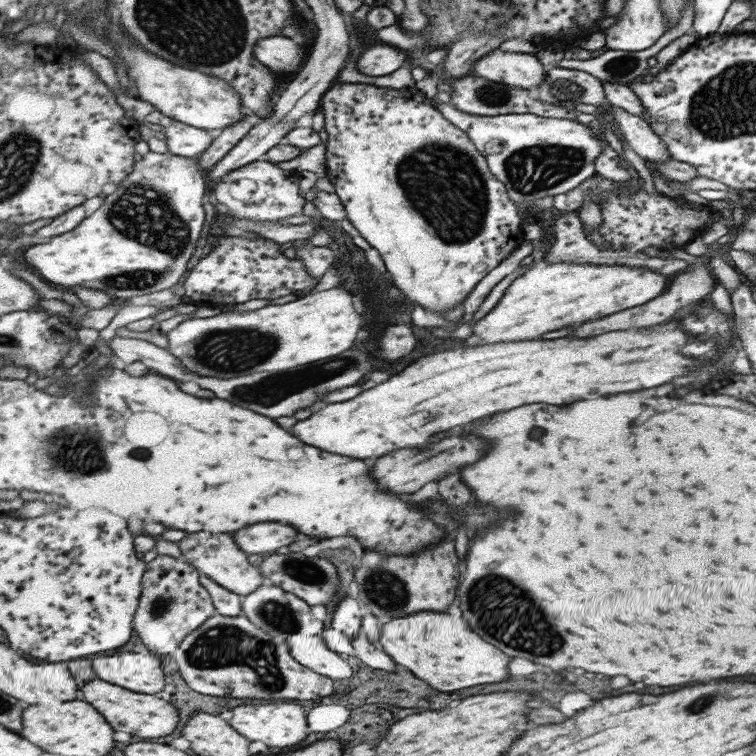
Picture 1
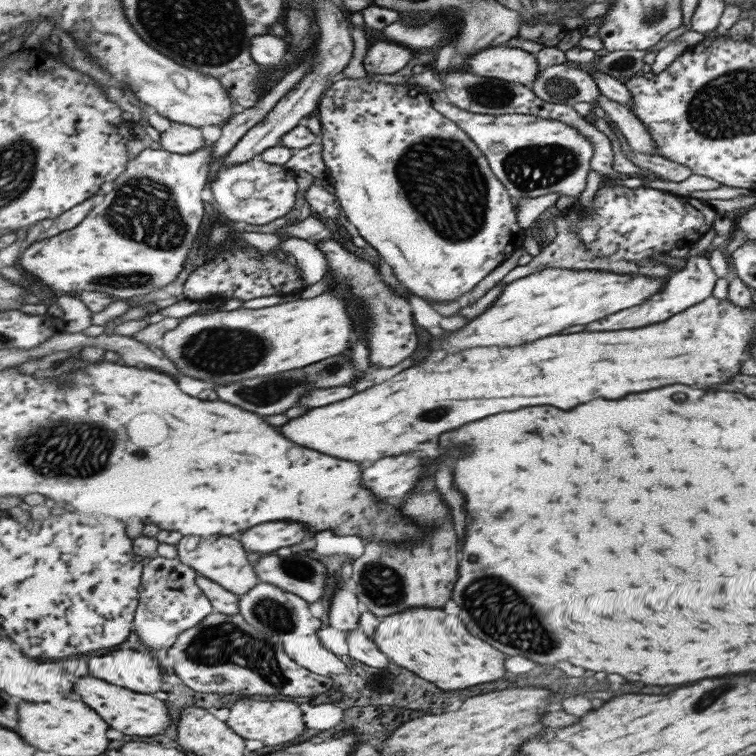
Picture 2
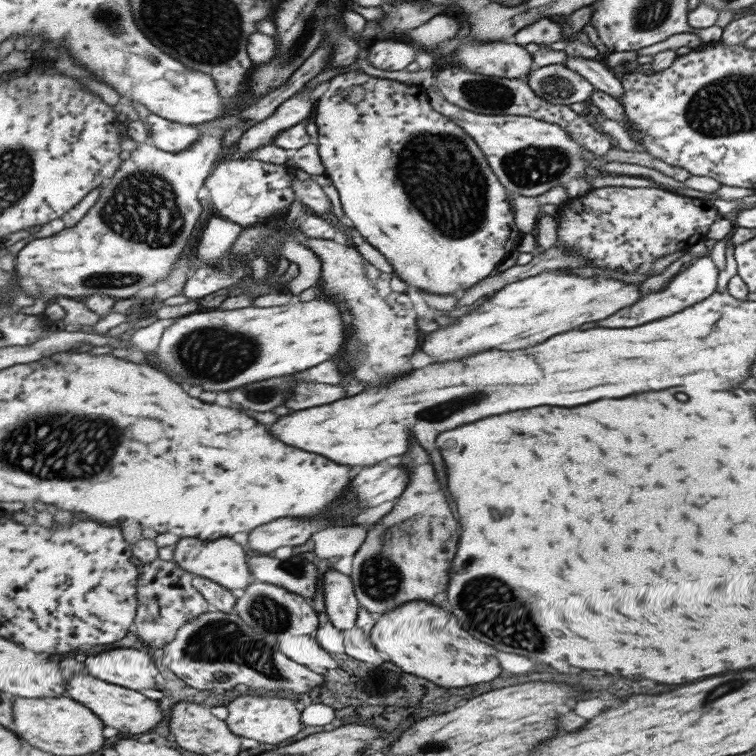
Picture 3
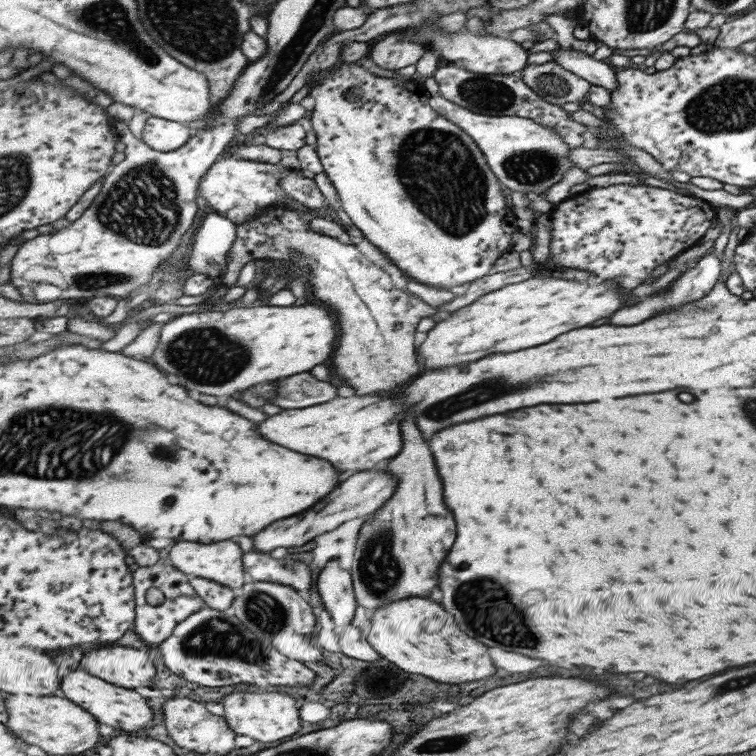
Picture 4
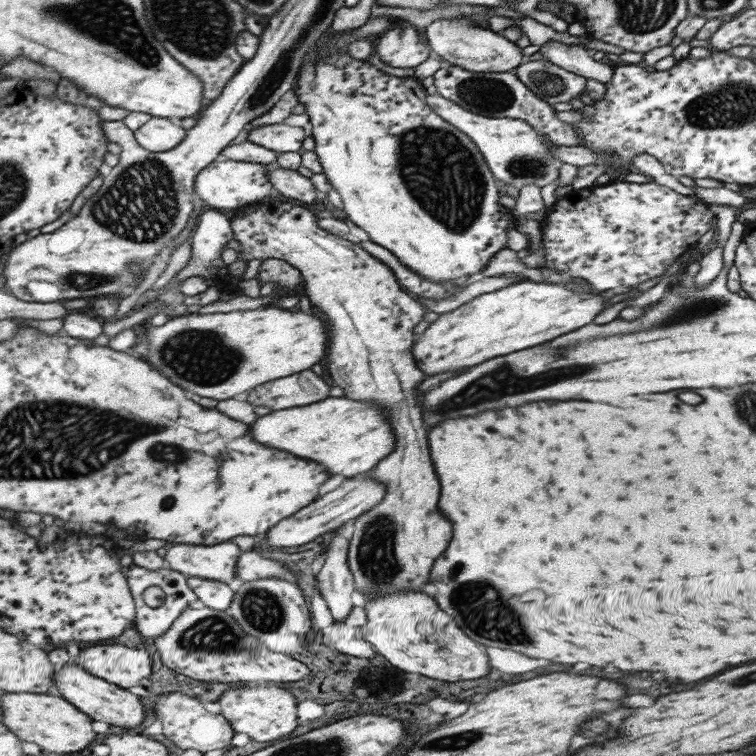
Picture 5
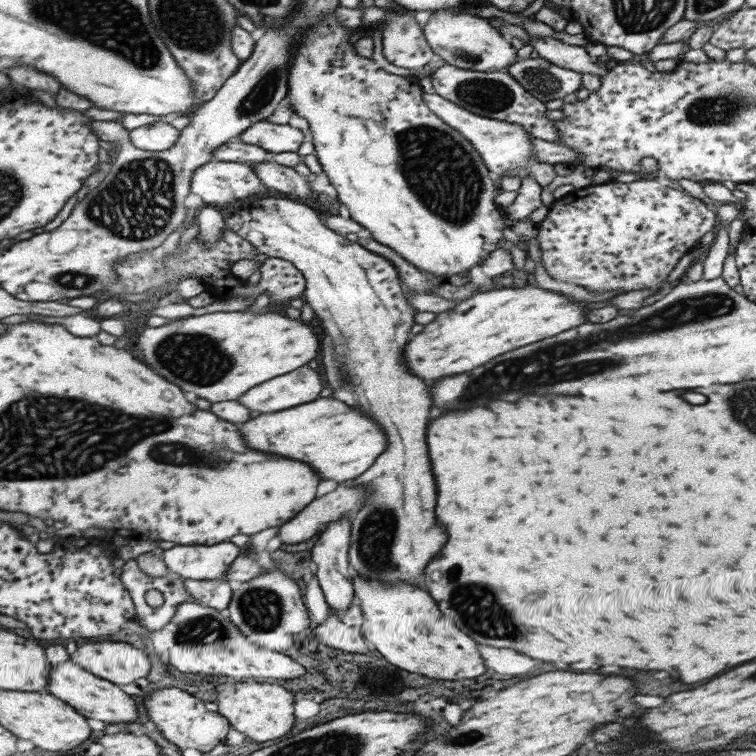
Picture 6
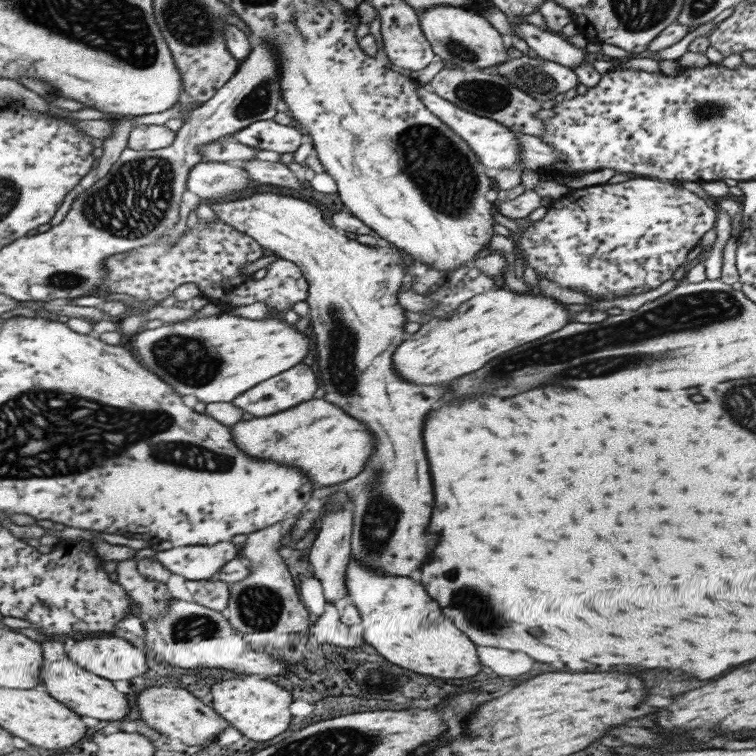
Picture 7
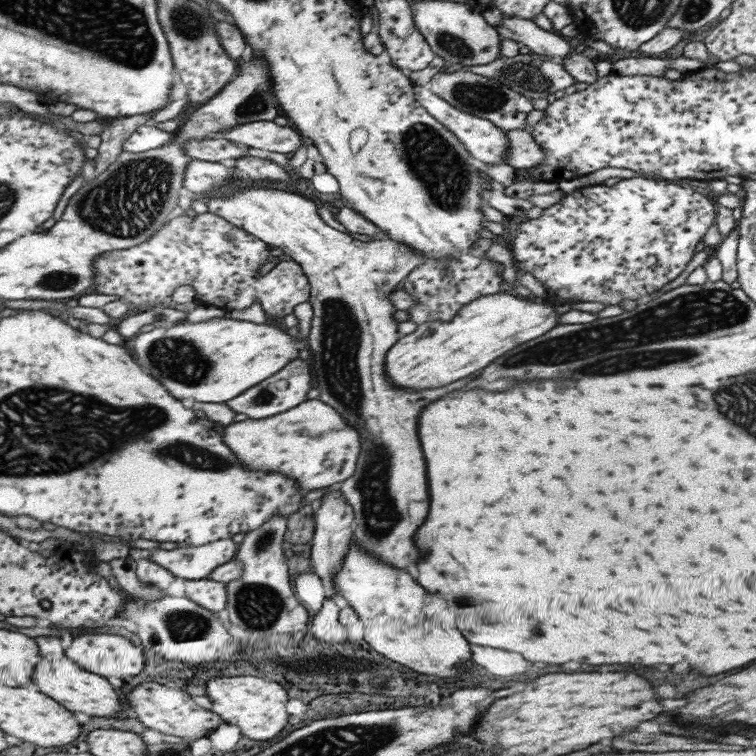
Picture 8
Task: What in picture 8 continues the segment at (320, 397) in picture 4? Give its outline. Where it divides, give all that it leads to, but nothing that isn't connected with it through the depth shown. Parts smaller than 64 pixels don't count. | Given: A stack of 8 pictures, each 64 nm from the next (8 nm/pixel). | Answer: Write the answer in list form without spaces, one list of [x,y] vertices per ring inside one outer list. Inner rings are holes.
[[[302,356],[291,360],[281,370],[277,370],[276,374],[265,378],[265,380],[259,382],[259,384],[255,384],[255,386],[250,386],[245,392],[238,394],[235,398],[231,398],[231,402],[225,402],[225,404],[231,407],[231,410],[235,411],[235,414],[245,414],[249,419],[257,420],[293,408],[305,400],[305,396],[307,396],[309,390],[311,390],[311,374]]]

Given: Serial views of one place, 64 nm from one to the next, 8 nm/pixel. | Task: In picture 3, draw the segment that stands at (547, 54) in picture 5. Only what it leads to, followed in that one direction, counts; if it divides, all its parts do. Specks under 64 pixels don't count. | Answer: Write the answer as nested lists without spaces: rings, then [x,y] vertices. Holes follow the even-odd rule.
[[[566,56],[563,65],[583,76],[589,81],[593,88],[609,94],[613,99],[622,98],[623,87],[618,78],[611,74],[610,70],[605,68],[601,59],[577,58],[577,56]]]

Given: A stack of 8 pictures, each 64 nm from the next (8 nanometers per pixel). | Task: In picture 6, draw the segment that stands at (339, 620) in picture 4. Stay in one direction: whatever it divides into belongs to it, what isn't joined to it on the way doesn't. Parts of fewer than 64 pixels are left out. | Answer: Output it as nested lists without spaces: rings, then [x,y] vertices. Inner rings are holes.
[[[339,518],[331,524],[327,524],[325,530],[318,533],[318,539],[310,548],[310,560],[312,562],[314,578],[317,580],[319,589],[333,612],[344,612],[347,610],[354,591],[352,588],[352,571],[348,562],[348,550],[350,543],[350,519]]]

